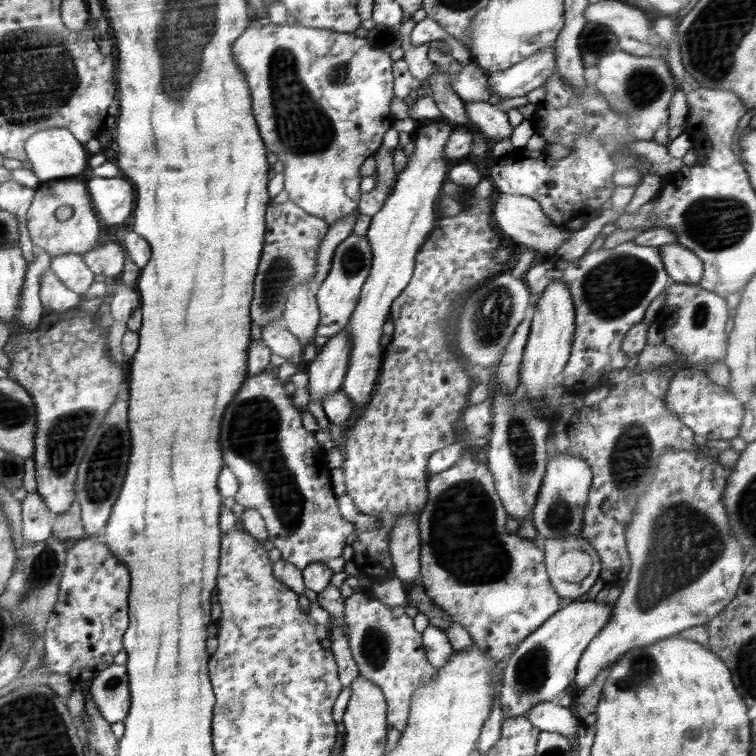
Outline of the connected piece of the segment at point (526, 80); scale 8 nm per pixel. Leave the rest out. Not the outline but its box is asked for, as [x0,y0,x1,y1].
[488,46,557,99]

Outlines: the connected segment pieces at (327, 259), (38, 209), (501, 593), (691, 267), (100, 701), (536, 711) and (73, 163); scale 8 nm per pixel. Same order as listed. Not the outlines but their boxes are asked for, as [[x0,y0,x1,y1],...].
[[313,213,357,289],[29,180,100,257],[419,453,562,662],[658,244,703,285],[90,663,131,722],[524,701,580,742],[27,127,86,180]]

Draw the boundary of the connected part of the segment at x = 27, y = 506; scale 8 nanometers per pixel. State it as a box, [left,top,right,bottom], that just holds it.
[22,493,54,542]

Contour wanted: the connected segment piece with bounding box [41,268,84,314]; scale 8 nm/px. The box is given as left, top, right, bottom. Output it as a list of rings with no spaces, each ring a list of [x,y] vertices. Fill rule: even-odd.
[[[50,268],[42,280],[41,298],[46,312],[54,311],[57,314],[72,307],[78,307],[84,301],[82,296],[66,288],[65,284],[58,280],[58,276]]]

